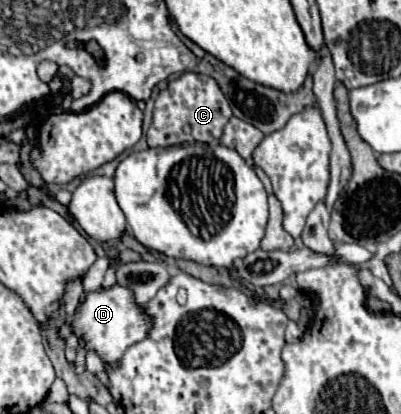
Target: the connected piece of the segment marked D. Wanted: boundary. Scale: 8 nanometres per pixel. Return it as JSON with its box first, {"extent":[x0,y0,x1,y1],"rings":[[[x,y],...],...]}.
{"extent":[59,284,153,368],"rings":[[[113,284],[111,288],[97,288],[93,292],[87,292],[85,300],[77,304],[73,322],[65,322],[59,330],[59,336],[61,340],[67,340],[71,334],[75,334],[77,340],[85,342],[87,352],[99,354],[105,366],[117,368],[121,364],[125,350],[135,342],[145,340],[151,328],[153,328],[153,318],[147,314],[147,310],[141,304],[135,302],[133,292],[127,286]]]}

